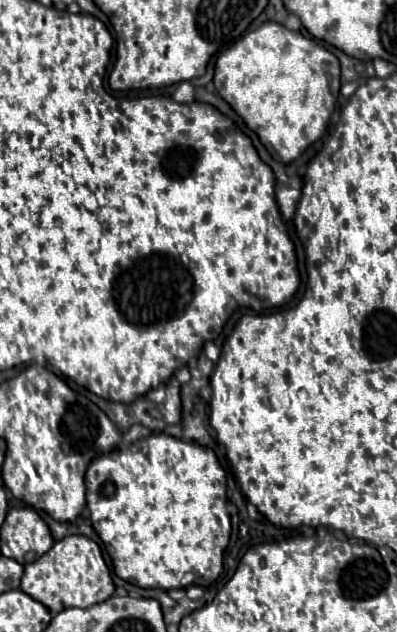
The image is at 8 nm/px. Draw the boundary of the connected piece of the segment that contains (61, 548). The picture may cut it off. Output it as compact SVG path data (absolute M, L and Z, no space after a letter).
M70 535L52 545L40 559L24 565L24 593L32 599L40 601L52 615L60 613L68 607L92 607L96 603L106 601L114 593L114 583L110 577L110 569L102 557L102 551L96 541L84 535Z

